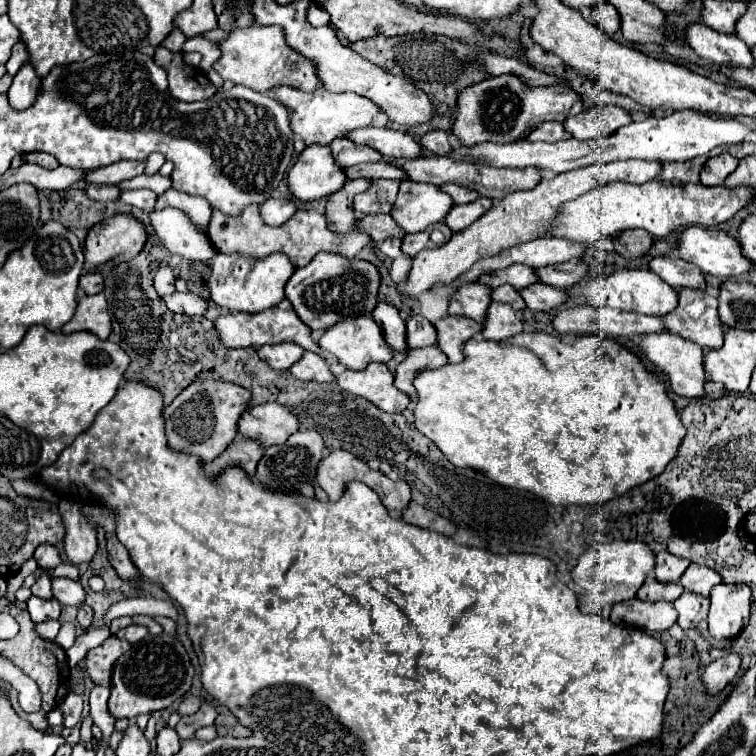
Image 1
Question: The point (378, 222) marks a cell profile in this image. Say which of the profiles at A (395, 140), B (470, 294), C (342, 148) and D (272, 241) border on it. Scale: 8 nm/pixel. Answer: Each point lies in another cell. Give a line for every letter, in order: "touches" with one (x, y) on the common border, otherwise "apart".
A: apart
B: apart
C: apart
D: touches (365, 233)

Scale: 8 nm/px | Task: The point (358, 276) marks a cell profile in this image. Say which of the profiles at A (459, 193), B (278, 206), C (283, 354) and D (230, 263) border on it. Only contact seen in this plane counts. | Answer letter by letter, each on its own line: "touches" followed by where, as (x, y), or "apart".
A: apart
B: apart
C: apart
D: touches (287, 281)

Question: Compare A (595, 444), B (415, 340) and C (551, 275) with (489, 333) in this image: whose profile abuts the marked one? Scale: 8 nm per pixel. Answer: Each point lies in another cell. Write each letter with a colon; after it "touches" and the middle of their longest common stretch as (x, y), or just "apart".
A: touches (500, 340)
B: apart
C: apart

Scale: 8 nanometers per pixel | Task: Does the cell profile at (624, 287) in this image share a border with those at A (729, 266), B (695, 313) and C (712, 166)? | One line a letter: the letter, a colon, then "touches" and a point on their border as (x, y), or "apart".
A: apart
B: touches (677, 303)
C: apart

